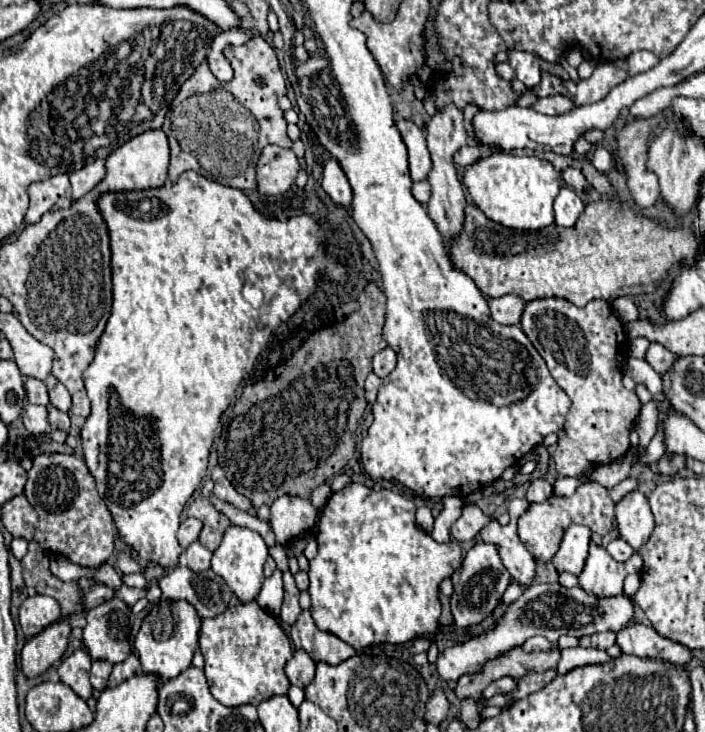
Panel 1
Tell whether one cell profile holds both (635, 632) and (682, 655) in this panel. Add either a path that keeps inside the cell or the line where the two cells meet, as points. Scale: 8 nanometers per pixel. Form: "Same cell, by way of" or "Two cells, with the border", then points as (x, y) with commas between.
Same cell, by way of (669, 646)

